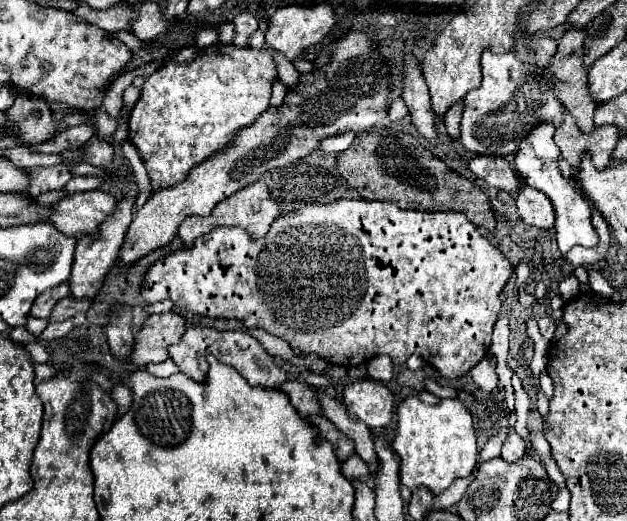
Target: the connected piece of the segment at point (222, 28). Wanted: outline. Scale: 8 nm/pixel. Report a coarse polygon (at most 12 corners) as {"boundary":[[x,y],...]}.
{"boundary":[[231,21],[219,25],[219,41],[233,43],[235,27]]}

